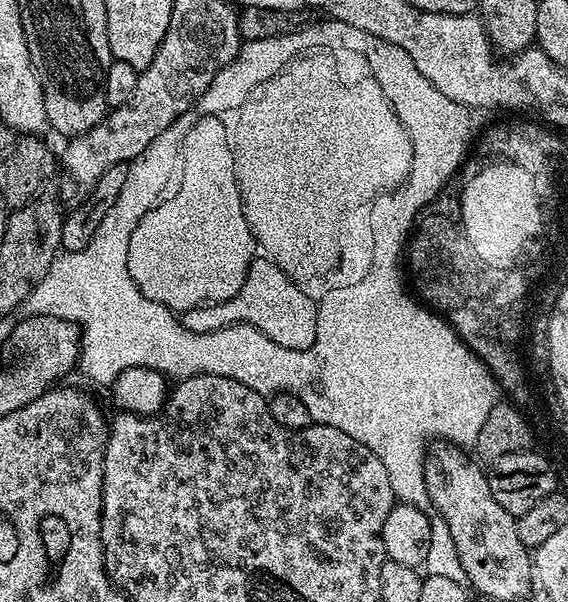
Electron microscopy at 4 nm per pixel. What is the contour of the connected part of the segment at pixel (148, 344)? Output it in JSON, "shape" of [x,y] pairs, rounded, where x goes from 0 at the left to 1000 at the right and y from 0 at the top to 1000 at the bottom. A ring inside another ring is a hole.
{"shape":[[[558,30],[553,40],[544,40],[544,37],[532,38],[530,45],[519,48],[512,56],[491,56],[491,63],[456,63],[454,66],[433,66],[426,71],[424,80],[417,86],[415,96],[408,100],[400,110],[393,110],[379,123],[379,130],[371,136],[371,143],[364,143],[364,150],[352,163],[349,163],[343,174],[345,184],[354,189],[398,189],[403,186],[403,193],[394,194],[396,214],[400,216],[400,229],[403,231],[405,243],[410,244],[410,267],[417,277],[417,307],[421,309],[421,322],[424,324],[424,334],[428,336],[428,355],[435,362],[435,375],[442,382],[445,397],[449,400],[451,410],[460,412],[472,430],[481,432],[491,442],[491,449],[498,449],[498,455],[505,455],[505,462],[512,462],[512,468],[519,468],[519,475],[526,475],[526,482],[533,485],[551,485],[555,488],[563,488],[572,485],[577,478],[588,478],[592,472],[621,472],[621,465],[629,465],[629,458],[636,458],[636,452],[643,452],[643,445],[650,445],[650,372],[629,372],[629,359],[621,359],[621,352],[629,352],[629,346],[636,346],[636,339],[641,332],[650,332],[657,326],[657,319],[671,321],[674,331],[662,337],[658,347],[658,390],[664,390],[664,415],[662,415],[662,434],[650,452],[648,463],[643,463],[639,472],[629,472],[627,477],[618,477],[609,485],[588,485],[588,493],[581,493],[577,502],[569,502],[558,510],[558,560],[555,568],[540,581],[512,581],[511,578],[500,578],[491,575],[484,568],[477,568],[477,561],[470,561],[470,555],[463,555],[456,547],[445,545],[440,538],[408,538],[398,545],[387,545],[386,548],[371,548],[370,551],[338,551],[326,545],[324,537],[305,520],[299,512],[287,508],[280,502],[266,502],[266,495],[259,495],[243,478],[238,475],[238,468],[231,462],[231,455],[224,449],[224,409],[231,409],[231,389],[238,389],[238,375],[245,375],[245,362],[252,362],[252,355],[259,355],[266,347],[282,339],[287,327],[292,324],[290,311],[298,306],[298,297],[306,297],[308,287],[315,279],[315,267],[319,264],[319,244],[322,243],[322,229],[329,229],[329,216],[333,208],[342,206],[347,201],[349,188],[345,184],[335,183],[320,189],[315,196],[308,196],[308,203],[301,203],[301,209],[294,209],[294,216],[287,216],[287,223],[280,223],[266,236],[266,243],[259,243],[259,249],[252,249],[252,256],[245,256],[234,266],[225,267],[227,281],[224,282],[224,296],[217,301],[217,309],[210,316],[210,329],[202,329],[202,336],[195,342],[195,349],[188,349],[188,357],[181,362],[181,369],[174,369],[174,382],[167,382],[167,395],[160,395],[160,402],[153,402],[153,409],[146,409],[146,415],[137,419],[116,419],[109,417],[106,424],[99,427],[93,439],[81,452],[81,458],[62,475],[58,485],[53,488],[48,500],[49,517],[60,525],[85,525],[102,535],[120,535],[123,538],[132,538],[139,542],[139,550],[143,553],[143,596],[139,600],[139,618],[144,618],[150,625],[158,625],[171,638],[185,638],[185,641],[195,641],[210,628],[218,616],[227,616],[232,611],[262,611],[266,616],[283,618],[294,628],[324,628],[327,625],[349,625],[363,618],[364,621],[379,621],[380,625],[391,625],[393,628],[407,628],[414,635],[428,635],[428,641],[435,641],[442,648],[449,648],[456,656],[468,661],[481,656],[482,651],[511,651],[519,654],[519,661],[526,661],[526,668],[533,668],[533,674],[540,674],[540,688],[548,688],[553,704],[567,704],[569,708],[583,708],[590,714],[604,714],[604,721],[613,721],[616,728],[625,728],[625,734],[639,734],[639,741],[646,741],[646,748],[653,748],[653,754],[660,754],[674,767],[674,774],[681,774],[681,794],[688,794],[688,814],[692,816],[694,826],[704,836],[710,837],[729,837],[738,847],[745,847],[745,854],[752,854],[752,860],[759,867],[759,907],[752,914],[752,927],[748,929],[745,944],[754,955],[764,957],[766,960],[789,960],[792,967],[808,967],[815,972],[826,970],[826,962],[822,960],[822,947],[815,947],[815,934],[808,934],[808,914],[801,914],[801,894],[794,894],[794,880],[787,874],[787,867],[773,855],[769,842],[764,841],[759,831],[759,821],[752,811],[752,801],[748,799],[748,761],[752,756],[752,746],[757,743],[759,734],[789,734],[799,741],[826,741],[838,739],[840,729],[843,728],[843,713],[850,708],[850,699],[857,694],[857,688],[864,688],[864,681],[879,668],[879,643],[875,633],[871,633],[870,625],[861,615],[849,605],[843,593],[840,593],[829,580],[819,573],[817,566],[799,551],[798,545],[790,542],[789,537],[768,517],[757,515],[746,503],[732,502],[720,493],[720,485],[713,480],[713,472],[706,467],[706,435],[710,442],[710,420],[717,412],[717,400],[722,397],[724,387],[729,384],[731,367],[761,341],[762,331],[771,331],[778,324],[776,317],[769,312],[769,302],[782,302],[785,307],[792,304],[806,291],[808,281],[819,271],[822,264],[822,254],[827,251],[829,239],[826,243],[826,193],[829,193],[827,181],[819,179],[808,169],[794,169],[794,163],[787,163],[787,156],[776,154],[773,150],[766,150],[766,143],[759,143],[759,136],[752,136],[752,130],[745,130],[745,123],[738,123],[738,116],[731,116],[731,103],[724,103],[724,96],[717,90],[717,83],[702,83],[702,76],[688,76],[688,70],[674,70],[674,63],[660,63],[660,56],[646,56],[646,50],[625,50],[625,43],[611,43],[611,37],[597,37],[595,33],[581,33],[577,30]],[[549,80],[574,80],[574,86],[551,86],[546,93],[530,93],[535,86],[544,86]],[[458,140],[467,140],[452,154],[447,156],[440,166],[431,166],[445,151],[451,150]],[[667,140],[678,140],[676,153],[685,153],[685,166],[692,166],[692,173],[699,173],[699,186],[706,186],[706,199],[713,199],[713,206],[720,206],[720,219],[727,219],[727,246],[734,246],[734,266],[727,266],[725,276],[720,274],[720,239],[713,239],[713,226],[706,226],[706,213],[699,213],[699,199],[692,199],[692,186],[685,186],[685,179],[678,179],[678,166],[671,166],[671,145]],[[683,312],[699,312],[688,321]]]}

